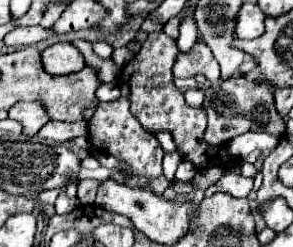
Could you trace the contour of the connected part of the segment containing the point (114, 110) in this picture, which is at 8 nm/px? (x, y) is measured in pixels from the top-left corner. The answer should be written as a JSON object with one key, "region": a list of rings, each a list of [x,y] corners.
{"region":[[[119,96],[113,102],[99,102],[95,116],[89,120],[89,144],[95,150],[113,154],[117,158],[121,158],[123,162],[127,162],[133,168],[133,176],[129,180],[129,184],[137,184],[137,186],[149,186],[151,192],[163,194],[163,190],[169,186],[169,180],[163,176],[163,168],[161,168],[161,160],[163,160],[163,152],[159,146],[159,140],[145,132],[139,124],[137,118],[131,114],[129,110],[129,98]]]}

